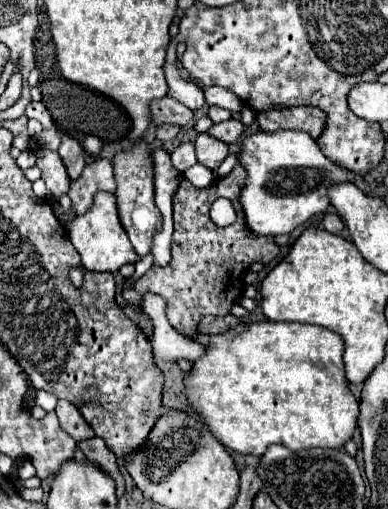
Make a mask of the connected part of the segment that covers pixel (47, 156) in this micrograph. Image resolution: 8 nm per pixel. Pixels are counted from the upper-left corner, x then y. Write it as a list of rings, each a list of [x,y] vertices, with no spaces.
[[[41,148],[37,152],[37,168],[41,170],[41,178],[45,180],[53,198],[59,198],[61,194],[65,194],[69,190],[71,180],[67,176],[67,170],[57,152]]]

